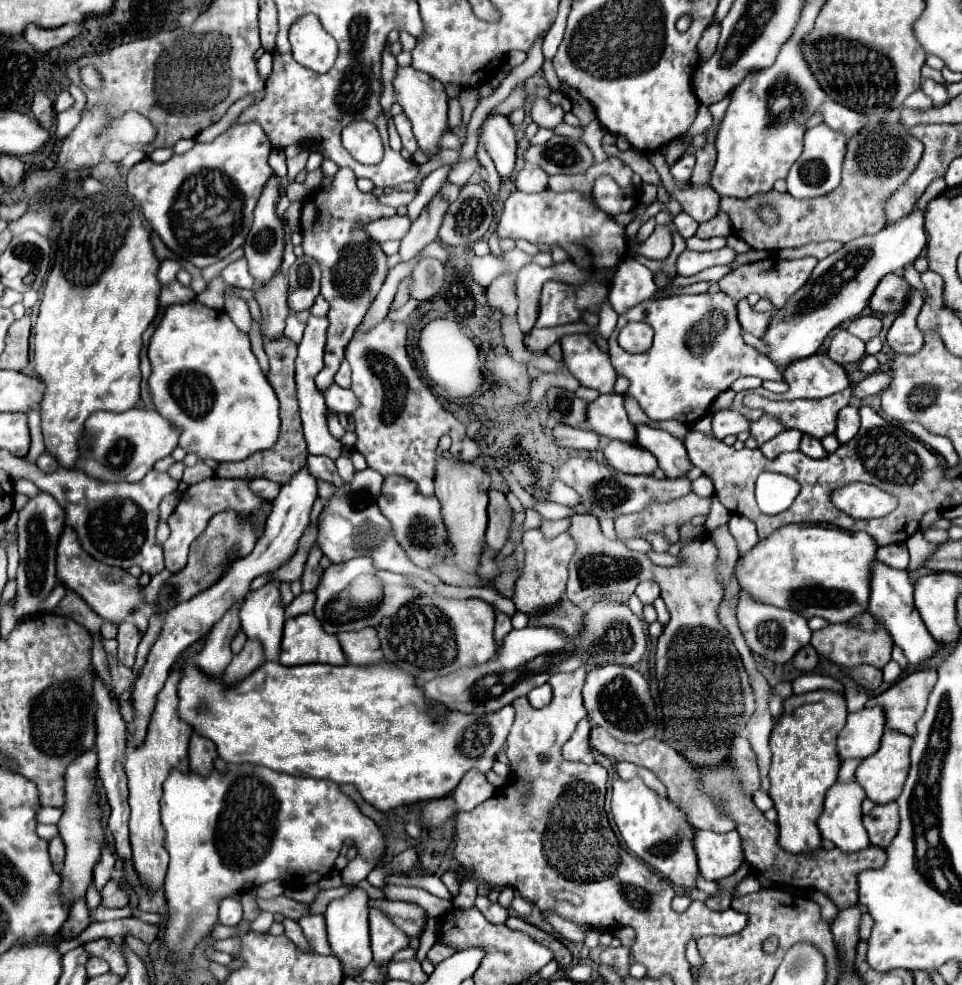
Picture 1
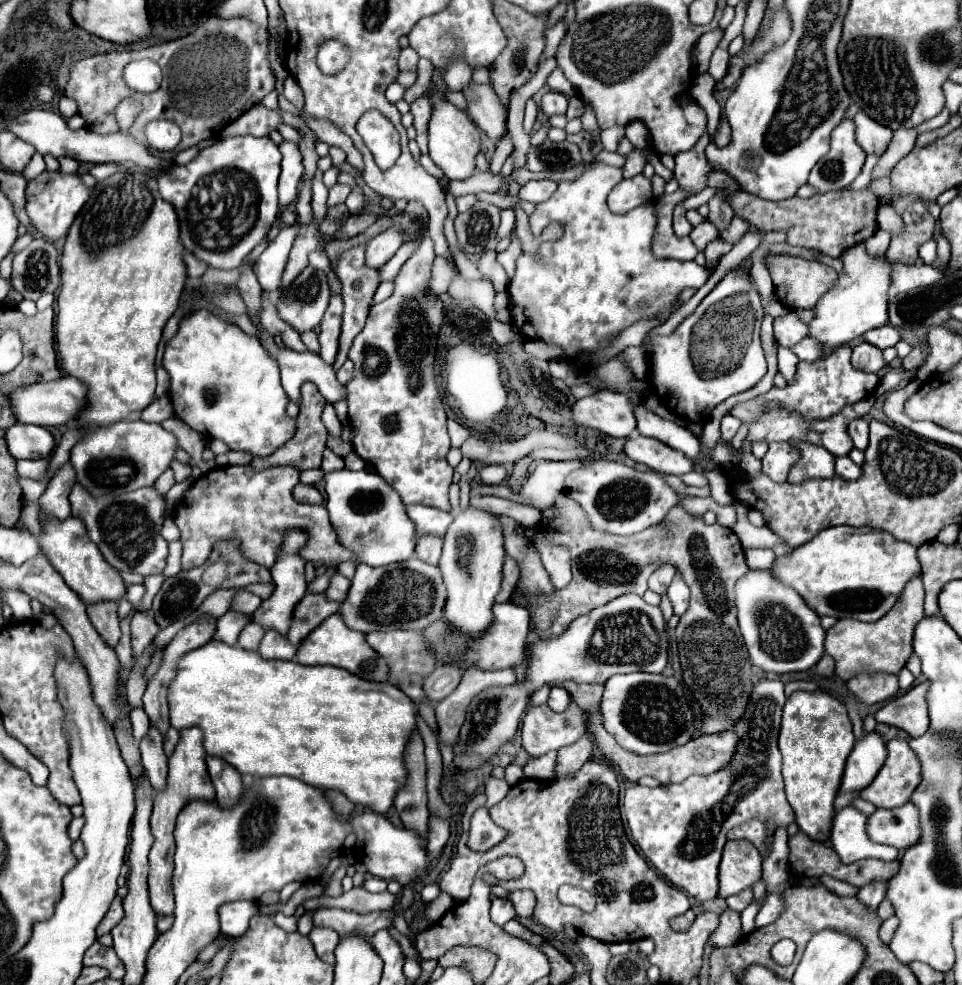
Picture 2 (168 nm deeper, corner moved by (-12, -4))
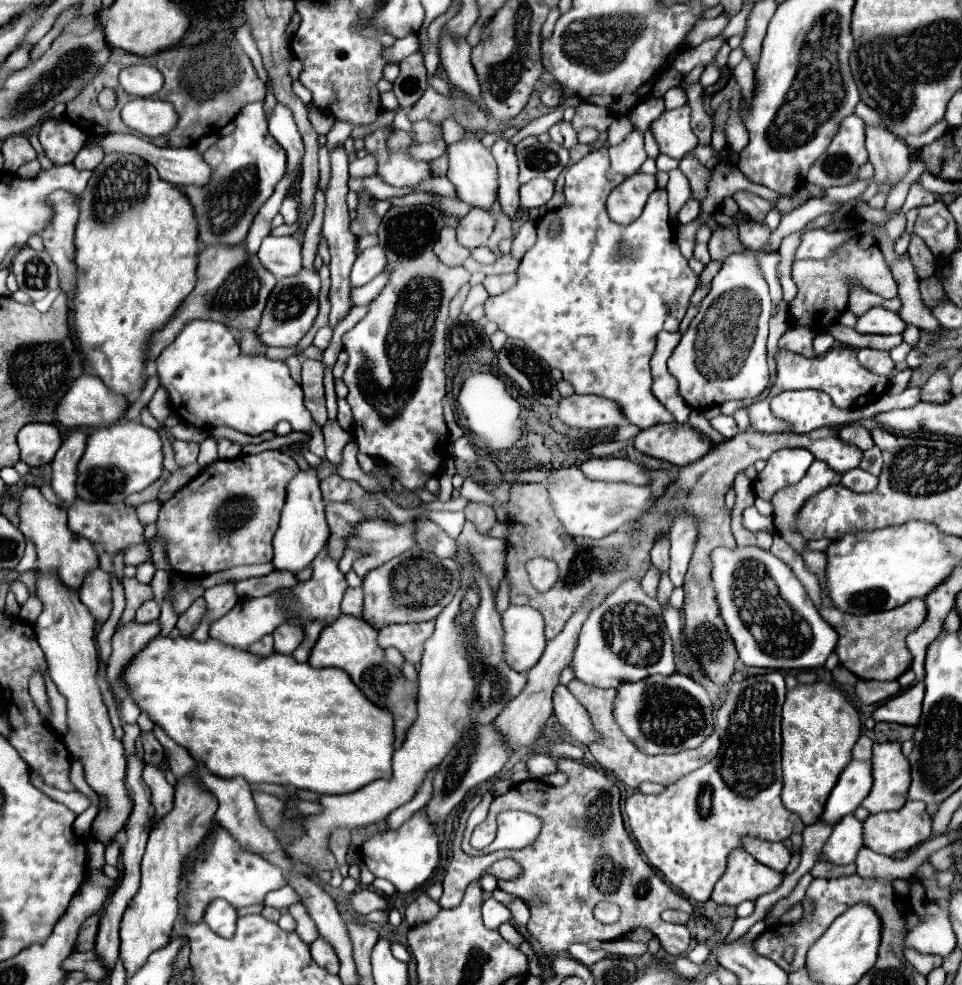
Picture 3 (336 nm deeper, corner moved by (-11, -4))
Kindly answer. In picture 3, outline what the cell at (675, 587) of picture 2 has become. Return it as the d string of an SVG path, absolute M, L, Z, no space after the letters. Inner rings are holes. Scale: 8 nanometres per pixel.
M677 516L669 534L671 540L671 570L669 570L669 578L673 582L675 588L683 586L683 578L691 560L691 552L693 552L693 544L697 540L695 536L697 528L695 522L691 520L691 516Z

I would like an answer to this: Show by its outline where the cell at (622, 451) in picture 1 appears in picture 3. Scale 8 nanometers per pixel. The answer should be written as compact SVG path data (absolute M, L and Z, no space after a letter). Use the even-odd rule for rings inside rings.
M659 424L647 430L641 430L633 446L651 458L665 460L675 466L687 466L701 460L709 450L711 442L691 426L683 424Z

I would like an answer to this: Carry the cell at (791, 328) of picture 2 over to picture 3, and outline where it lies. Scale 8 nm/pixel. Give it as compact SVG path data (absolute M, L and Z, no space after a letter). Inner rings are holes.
M793 324L781 336L779 348L789 350L789 352L797 352L797 354L803 354L807 358L813 358L813 348L811 348L813 338L815 338L815 332L811 332L811 328L803 328L803 326L795 326Z

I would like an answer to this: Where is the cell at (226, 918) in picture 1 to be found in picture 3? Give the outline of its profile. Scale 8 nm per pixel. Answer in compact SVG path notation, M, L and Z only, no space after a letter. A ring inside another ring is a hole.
M213 900L205 912L205 922L209 928L223 938L231 938L235 934L237 918L237 908L227 904L227 900Z

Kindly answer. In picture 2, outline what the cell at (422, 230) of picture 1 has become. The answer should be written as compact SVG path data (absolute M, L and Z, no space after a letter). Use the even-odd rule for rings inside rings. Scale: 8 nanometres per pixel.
M428 236L420 242L416 252L406 260L400 274L394 278L394 292L380 304L374 304L368 314L364 330L354 338L348 358L354 362L354 378L348 382L348 422L356 430L352 440L354 452L372 464L376 472L400 494L402 502L436 506L450 510L448 486L452 484L452 466L446 462L450 438L446 430L446 412L436 386L434 362L438 332L444 320L444 302L428 292L428 278L434 262L434 244Z

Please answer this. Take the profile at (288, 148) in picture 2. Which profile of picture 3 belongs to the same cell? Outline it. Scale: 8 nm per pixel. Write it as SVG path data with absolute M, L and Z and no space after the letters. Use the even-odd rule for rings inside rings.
M275 104L273 108L273 114L269 118L269 132L287 152L287 172L295 172L303 160L305 146L291 112L283 104Z

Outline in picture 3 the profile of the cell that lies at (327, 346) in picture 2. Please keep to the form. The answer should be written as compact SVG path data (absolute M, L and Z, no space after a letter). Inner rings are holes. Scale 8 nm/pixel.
M335 148L331 152L331 182L329 182L329 190L325 194L327 198L327 208L325 208L325 220L323 220L323 236L327 238L329 242L329 250L331 250L331 292L329 292L329 300L331 300L331 314L329 314L329 326L335 328L345 316L347 312L351 310L351 282L349 282L349 274L351 274L351 266L355 262L355 248L357 248L357 238L351 234L349 226L351 226L351 220L349 220L349 210L347 210L347 204L345 204L345 196L347 196L347 180L349 180L349 174L347 174L347 154L341 148Z

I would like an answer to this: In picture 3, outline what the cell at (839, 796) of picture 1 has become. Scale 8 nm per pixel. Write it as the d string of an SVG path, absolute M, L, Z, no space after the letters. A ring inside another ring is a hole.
M847 814L833 826L833 834L823 846L823 854L833 864L853 864L855 856L863 848L863 822L853 814Z

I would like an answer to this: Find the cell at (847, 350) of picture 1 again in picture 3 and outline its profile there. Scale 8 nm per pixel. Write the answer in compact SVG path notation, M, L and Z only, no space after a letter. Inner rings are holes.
M861 348L861 350L857 350L857 360L867 370L871 370L871 372L875 372L879 376L889 376L893 372L893 368L895 368L893 360L883 350L865 350L865 348Z

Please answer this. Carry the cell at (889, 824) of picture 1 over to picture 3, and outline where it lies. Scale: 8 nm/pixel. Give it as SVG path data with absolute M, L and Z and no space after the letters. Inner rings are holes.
M907 800L907 804L897 812L871 814L863 822L863 834L865 834L867 848L871 848L873 852L879 852L879 854L885 854L885 856L893 856L897 852L911 850L913 846L929 840L931 838L931 818L927 816L923 802Z

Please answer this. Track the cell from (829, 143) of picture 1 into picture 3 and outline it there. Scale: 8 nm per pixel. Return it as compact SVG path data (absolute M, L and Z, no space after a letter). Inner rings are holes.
M847 116L841 126L839 132L835 134L833 142L829 144L829 148L813 162L813 166L809 168L807 174L807 182L813 182L821 188L831 188L831 186L845 186L855 182L857 170L859 166L863 166L867 162L867 150L865 150L865 134L863 134L865 122L857 116Z

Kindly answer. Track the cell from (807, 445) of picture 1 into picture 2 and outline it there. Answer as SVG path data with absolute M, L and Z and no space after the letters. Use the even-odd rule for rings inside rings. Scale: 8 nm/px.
M848 456L836 458L836 474L844 480L858 480L862 476L862 468L856 466Z

